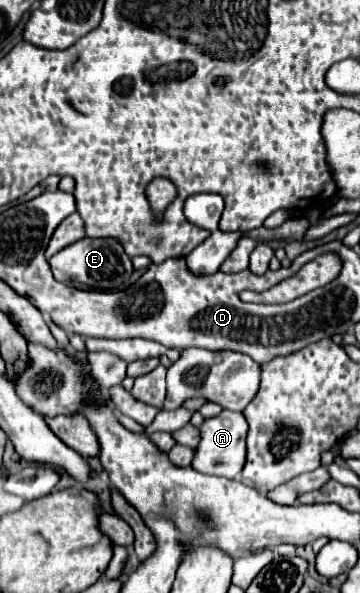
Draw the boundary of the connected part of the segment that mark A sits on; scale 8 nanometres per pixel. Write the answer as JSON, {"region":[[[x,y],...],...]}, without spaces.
{"region":[[[222,410],[218,416],[204,420],[200,426],[202,440],[198,442],[198,448],[194,452],[194,464],[192,468],[202,474],[212,476],[224,476],[224,478],[238,478],[238,474],[244,468],[246,462],[246,434],[248,434],[248,422],[242,412]]]}

